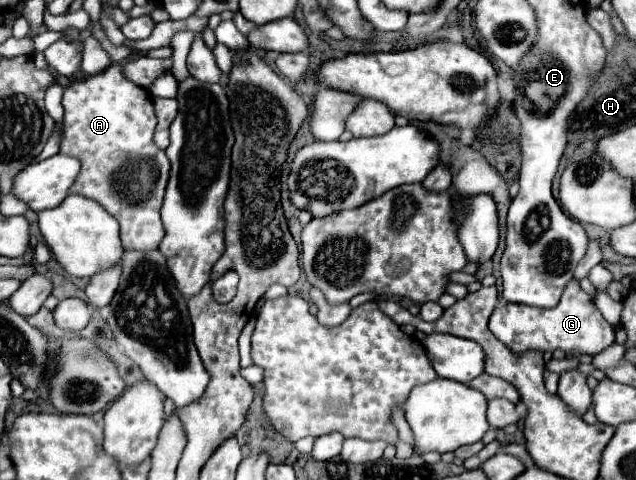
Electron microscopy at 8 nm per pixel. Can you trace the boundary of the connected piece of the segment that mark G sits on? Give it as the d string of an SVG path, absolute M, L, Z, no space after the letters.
M575 278L567 284L555 308L545 310L545 308L529 308L525 304L499 304L489 318L489 330L515 354L523 354L527 350L539 350L539 352L563 350L565 354L581 352L595 356L597 352L609 348L615 342L615 328L601 316L591 296L581 290Z

